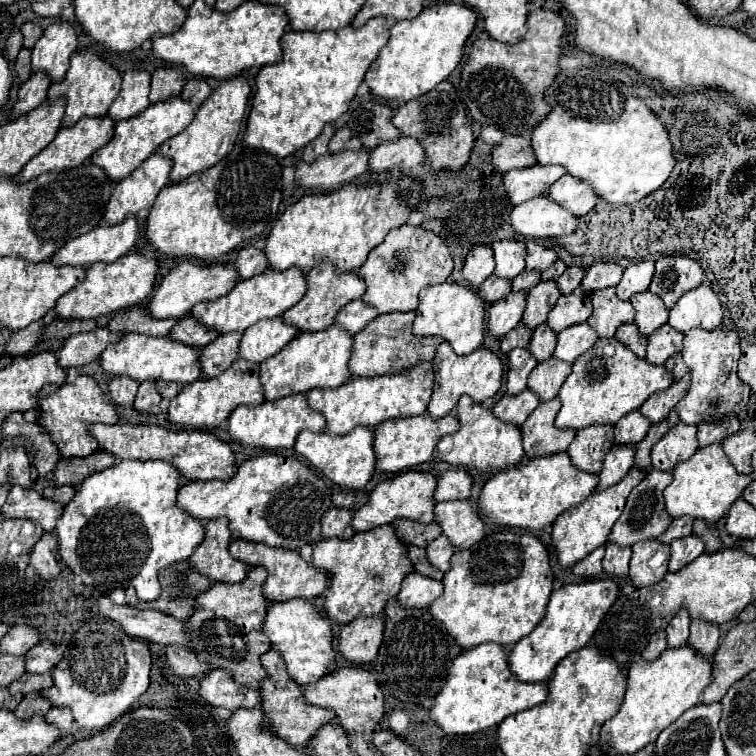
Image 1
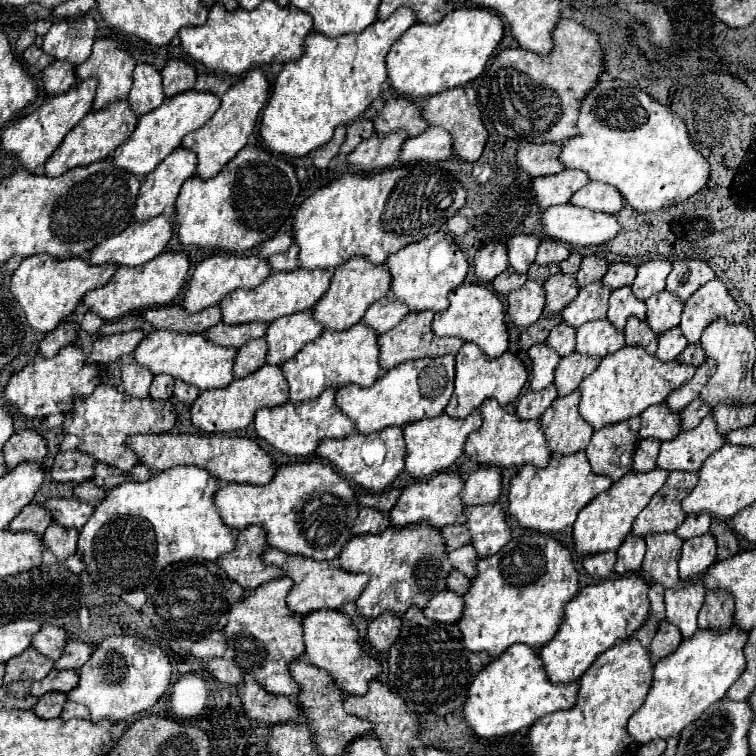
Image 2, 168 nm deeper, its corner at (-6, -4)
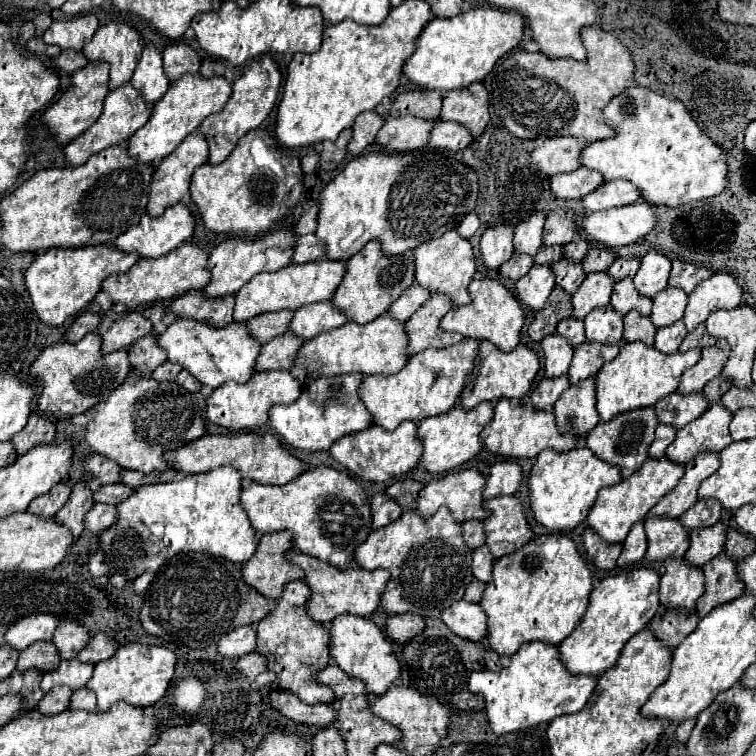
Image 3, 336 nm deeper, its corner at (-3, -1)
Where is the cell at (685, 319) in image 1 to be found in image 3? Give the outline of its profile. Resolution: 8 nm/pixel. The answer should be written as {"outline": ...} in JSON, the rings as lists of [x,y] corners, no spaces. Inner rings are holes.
{"outline":[[[715,273],[707,281],[699,283],[689,295],[689,303],[683,315],[687,331],[693,331],[701,325],[711,311],[717,309],[735,309],[741,305],[743,291],[729,273]]]}

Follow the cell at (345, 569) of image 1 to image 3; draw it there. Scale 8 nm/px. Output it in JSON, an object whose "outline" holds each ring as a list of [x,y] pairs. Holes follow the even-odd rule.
{"outline":[[[445,507],[429,519],[421,519],[413,511],[403,513],[397,521],[371,531],[369,537],[355,549],[353,557],[359,567],[387,567],[391,579],[381,593],[379,603],[379,607],[387,613],[439,617],[445,607],[463,597],[463,591],[473,577],[469,567],[471,549],[463,543],[461,525]]]}

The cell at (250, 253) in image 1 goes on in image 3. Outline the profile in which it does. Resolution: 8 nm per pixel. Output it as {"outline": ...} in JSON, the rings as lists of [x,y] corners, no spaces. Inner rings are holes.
{"outline":[[[301,235],[293,247],[291,263],[309,263],[325,257],[325,247],[317,241],[315,235]]]}

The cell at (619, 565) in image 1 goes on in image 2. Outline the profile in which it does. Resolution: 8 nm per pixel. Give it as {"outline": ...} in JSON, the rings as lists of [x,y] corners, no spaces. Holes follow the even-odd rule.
{"outline":[[[628,534],[626,540],[622,542],[622,546],[618,548],[618,562],[614,566],[614,572],[620,576],[638,572],[642,566],[642,560],[644,560],[644,550],[646,550],[644,538]]]}

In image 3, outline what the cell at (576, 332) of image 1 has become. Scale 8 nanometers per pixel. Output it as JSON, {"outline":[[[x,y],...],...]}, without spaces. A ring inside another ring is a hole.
{"outline":[[[609,307],[591,311],[585,317],[585,337],[593,343],[619,343],[623,339],[623,317]]]}

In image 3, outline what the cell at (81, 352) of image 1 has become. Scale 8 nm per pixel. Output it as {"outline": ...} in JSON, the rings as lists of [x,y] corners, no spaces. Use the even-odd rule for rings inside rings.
{"outline":[[[131,313],[129,317],[123,317],[119,321],[115,321],[105,333],[103,333],[103,341],[101,341],[101,353],[113,353],[119,349],[129,347],[131,343],[135,343],[137,339],[145,337],[151,333],[151,323],[141,317],[139,313]]]}

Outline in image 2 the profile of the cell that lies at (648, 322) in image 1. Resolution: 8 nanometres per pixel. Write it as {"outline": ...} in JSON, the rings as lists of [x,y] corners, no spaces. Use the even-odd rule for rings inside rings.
{"outline":[[[670,292],[654,294],[646,300],[648,306],[648,324],[656,334],[662,334],[674,326],[680,324],[680,314],[684,308],[684,302]]]}

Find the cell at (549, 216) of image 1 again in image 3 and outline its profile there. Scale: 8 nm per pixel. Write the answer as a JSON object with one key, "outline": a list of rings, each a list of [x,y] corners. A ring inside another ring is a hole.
{"outline":[[[639,199],[637,203],[613,207],[609,211],[585,213],[581,227],[585,235],[605,247],[621,247],[639,241],[657,223],[655,209]]]}

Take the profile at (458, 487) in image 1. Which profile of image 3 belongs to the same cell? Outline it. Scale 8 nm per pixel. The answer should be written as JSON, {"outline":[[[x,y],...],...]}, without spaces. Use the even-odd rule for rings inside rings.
{"outline":[[[499,461],[487,473],[483,497],[493,499],[501,495],[513,495],[519,487],[519,481],[521,481],[521,467],[517,463]]]}

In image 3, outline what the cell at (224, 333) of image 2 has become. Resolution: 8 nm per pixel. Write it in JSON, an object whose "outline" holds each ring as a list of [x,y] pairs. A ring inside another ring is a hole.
{"outline":[[[275,311],[275,313],[263,313],[249,321],[245,321],[245,327],[249,335],[253,335],[259,343],[267,343],[269,339],[283,335],[287,331],[287,323],[291,321],[293,311]]]}

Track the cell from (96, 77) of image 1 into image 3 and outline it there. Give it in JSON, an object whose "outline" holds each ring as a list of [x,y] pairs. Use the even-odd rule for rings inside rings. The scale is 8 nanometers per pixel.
{"outline":[[[109,23],[99,27],[93,39],[83,47],[89,61],[109,63],[109,91],[131,81],[141,51],[143,41],[139,33],[125,23]]]}

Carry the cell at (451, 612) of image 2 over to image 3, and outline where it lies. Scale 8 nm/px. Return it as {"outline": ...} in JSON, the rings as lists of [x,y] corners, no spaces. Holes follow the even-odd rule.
{"outline":[[[461,599],[453,603],[453,607],[441,611],[439,617],[459,637],[467,637],[471,641],[481,641],[485,637],[485,613],[477,603]]]}

